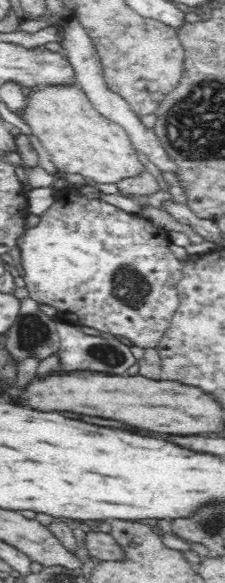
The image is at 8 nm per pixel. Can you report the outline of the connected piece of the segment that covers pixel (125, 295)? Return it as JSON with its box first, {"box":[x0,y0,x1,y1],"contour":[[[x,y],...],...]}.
{"box":[17,191,185,348],"contour":[[[58,191],[58,199],[40,216],[40,222],[17,238],[21,251],[21,263],[26,283],[25,290],[38,304],[50,305],[58,311],[76,313],[88,321],[86,325],[100,332],[128,337],[134,347],[156,348],[172,323],[177,311],[178,281],[182,278],[185,264],[174,256],[171,240],[162,235],[150,237],[150,220],[142,215],[130,214],[102,201],[100,198],[82,197],[72,191]]]}

